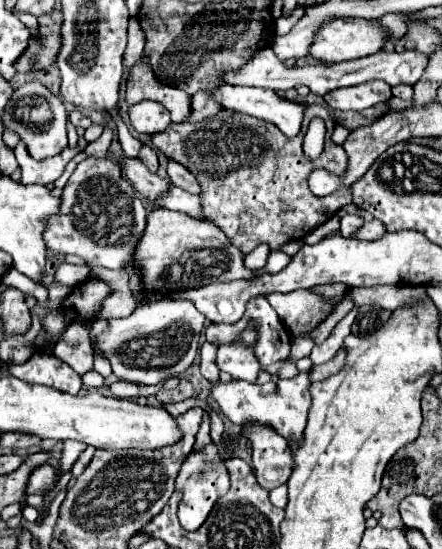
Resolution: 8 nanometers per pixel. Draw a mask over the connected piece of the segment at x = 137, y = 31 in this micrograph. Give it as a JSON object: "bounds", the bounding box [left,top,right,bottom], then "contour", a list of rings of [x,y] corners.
{"bounds":[125,17,145,71],"contour":[[[131,17],[129,19],[129,43],[127,43],[127,49],[125,49],[125,67],[127,67],[127,71],[131,69],[135,59],[139,59],[139,55],[143,55],[143,47],[145,47],[143,29],[139,27],[139,21],[135,17]]]}

